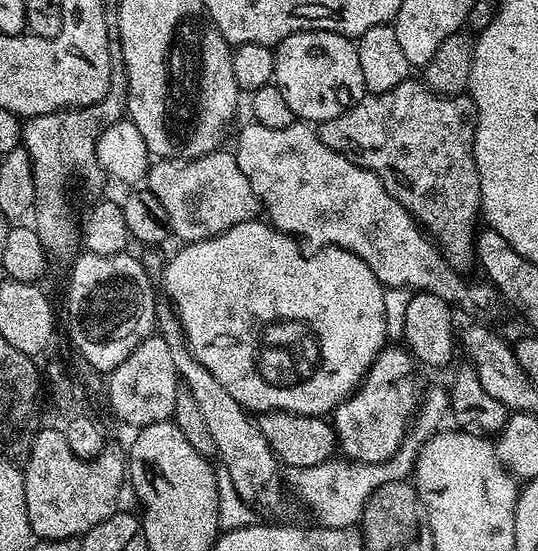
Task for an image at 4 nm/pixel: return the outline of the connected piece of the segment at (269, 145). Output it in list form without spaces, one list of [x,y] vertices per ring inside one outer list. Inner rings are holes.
[[[248,121],[248,124],[240,131],[240,136],[236,139],[236,147],[234,146],[234,154],[238,165],[246,177],[250,181],[250,185],[254,189],[254,193],[260,199],[260,205],[263,214],[266,216],[267,222],[275,227],[277,231],[283,231],[285,235],[292,236],[297,241],[303,241],[305,244],[313,243],[313,248],[323,249],[325,247],[341,247],[350,253],[354,253],[362,261],[366,261],[366,265],[370,265],[370,269],[374,273],[374,277],[378,277],[378,281],[383,283],[385,288],[392,289],[392,287],[413,287],[413,292],[419,293],[421,291],[429,291],[438,297],[442,297],[446,302],[451,303],[453,308],[464,311],[484,311],[487,307],[492,307],[498,303],[498,292],[491,283],[481,281],[475,283],[474,280],[468,279],[472,277],[465,277],[461,272],[457,271],[455,267],[451,267],[448,263],[447,257],[444,252],[436,246],[435,242],[430,238],[427,231],[416,222],[412,214],[402,206],[401,203],[395,199],[391,193],[382,185],[382,181],[378,178],[373,171],[367,171],[364,167],[360,167],[352,158],[348,158],[341,152],[336,152],[334,149],[328,148],[320,140],[317,132],[313,130],[307,122],[297,121],[292,123],[286,129],[266,129],[266,125],[255,121]]]

